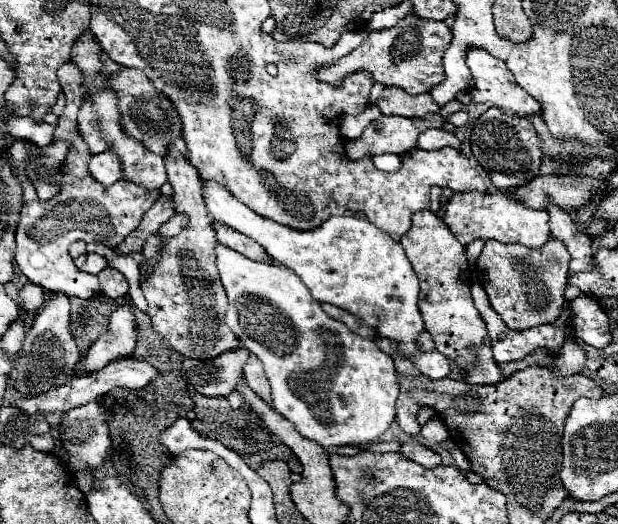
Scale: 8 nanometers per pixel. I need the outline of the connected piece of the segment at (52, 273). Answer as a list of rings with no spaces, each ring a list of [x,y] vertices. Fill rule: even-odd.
[[[70,61],[64,63],[58,69],[58,81],[62,85],[64,97],[66,97],[66,109],[54,129],[54,137],[60,139],[70,139],[72,149],[68,151],[66,157],[66,173],[62,171],[58,175],[60,193],[50,199],[50,201],[40,201],[32,189],[32,183],[22,179],[22,189],[24,189],[24,205],[20,209],[20,221],[16,225],[16,263],[20,271],[32,281],[42,285],[44,289],[51,292],[62,292],[69,297],[80,299],[90,299],[100,291],[98,277],[82,273],[74,267],[72,257],[68,255],[66,260],[66,249],[74,241],[94,241],[102,243],[106,247],[118,247],[126,235],[130,235],[142,215],[148,211],[148,207],[160,197],[160,193],[146,193],[140,185],[134,185],[132,181],[120,179],[114,185],[98,185],[94,177],[88,171],[88,159],[92,157],[88,145],[82,141],[82,135],[78,133],[78,109],[84,101],[82,97],[82,73],[78,73],[78,65],[72,65]],[[66,227],[72,227],[66,231]]]

